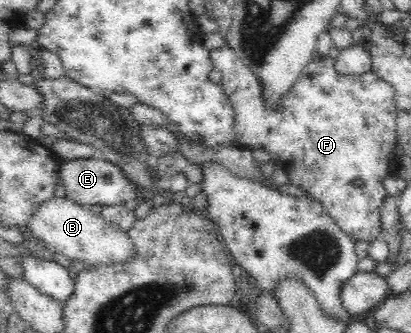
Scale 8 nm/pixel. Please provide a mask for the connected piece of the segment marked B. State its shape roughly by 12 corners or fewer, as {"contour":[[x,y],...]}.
{"contour":[[54,195],[28,226],[51,254],[131,262],[127,231]]}

